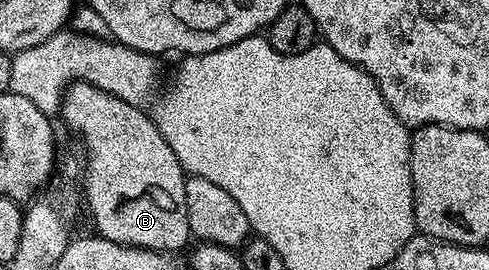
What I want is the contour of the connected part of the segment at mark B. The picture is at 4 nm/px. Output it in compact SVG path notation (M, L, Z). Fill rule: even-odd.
M73 82L62 93L60 119L82 138L82 147L86 150L84 203L85 206L86 203L90 206L90 215L98 226L95 227L97 234L120 245L178 253L181 252L181 247L192 239L186 208L188 176L180 161L176 161L172 145L164 141L153 118L147 112L145 115L142 110L141 106L133 107L128 105L128 101L120 101L120 97L112 97L112 93L104 93L104 89L96 85Z

